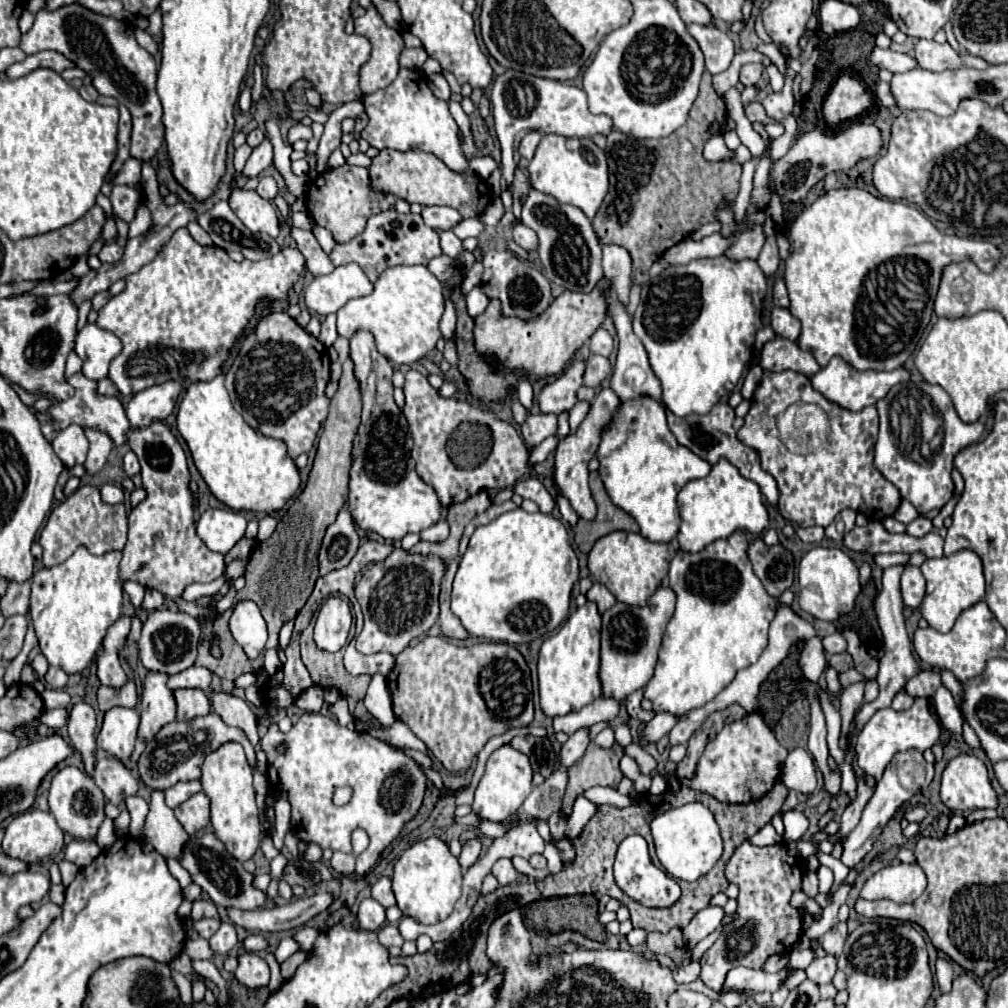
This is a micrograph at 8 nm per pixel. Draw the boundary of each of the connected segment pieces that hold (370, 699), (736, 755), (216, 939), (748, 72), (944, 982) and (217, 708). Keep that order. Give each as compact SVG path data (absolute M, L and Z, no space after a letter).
M374 674L368 694L364 698L364 706L368 712L382 724L382 726L392 726L394 724L394 712L392 712L392 700L390 692L386 686L386 678L382 674Z
M760 712L746 714L742 720L730 722L722 732L706 746L694 780L682 780L682 784L706 792L726 804L744 804L760 800L768 794L774 784L780 782L782 766L788 756L788 750L780 746L774 732L768 728Z
M222 924L220 930L210 938L210 948L214 950L214 954L228 954L230 950L236 948L236 930L232 924Z
M746 64L746 66L742 66L742 70L740 70L740 82L744 84L744 86L750 86L750 84L756 84L758 80L760 80L760 76L762 76L762 72L764 72L764 64Z
M946 958L936 960L936 978L938 978L938 986L942 992L950 992L952 988L952 978L954 978L954 970L952 964Z
M220 692L212 696L212 710L230 726L238 726L246 732L248 740L256 746L259 744L259 736L256 734L256 716L252 706L242 700L242 698L234 698L232 694Z

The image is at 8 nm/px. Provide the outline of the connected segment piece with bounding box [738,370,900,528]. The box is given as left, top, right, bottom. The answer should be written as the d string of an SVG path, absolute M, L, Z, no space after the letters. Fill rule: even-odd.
M764 372L754 398L750 402L750 412L744 418L744 426L738 430L738 440L746 446L752 446L762 462L762 468L772 474L778 482L778 490L780 490L780 502L778 502L778 512L794 522L800 528L808 528L808 526L828 526L832 524L834 516L844 510L844 508L852 508L856 512L862 512L868 520L878 520L882 522L884 518L892 516L896 512L896 508L900 504L896 504L896 500L900 502L900 492L896 492L894 484L890 484L876 468L874 468L874 440L878 438L878 414L876 414L876 406L866 406L860 412L850 412L844 410L832 402L828 402L822 394L818 394L808 376L802 376L798 372ZM796 402L806 402L806 404L818 404L830 420L830 434L828 434L828 444L824 444L820 450L812 452L812 454L792 454L786 450L786 446L780 442L778 438L778 414L784 412L790 404Z

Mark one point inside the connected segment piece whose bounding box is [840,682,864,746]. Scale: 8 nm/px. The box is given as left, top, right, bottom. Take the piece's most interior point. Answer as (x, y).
(851, 698)

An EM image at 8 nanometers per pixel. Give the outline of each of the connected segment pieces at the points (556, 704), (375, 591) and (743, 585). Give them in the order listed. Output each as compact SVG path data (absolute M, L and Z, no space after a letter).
M586 602L582 608L578 608L574 614L568 616L568 620L558 628L556 634L546 638L540 648L538 656L538 688L540 688L540 706L546 716L566 716L572 710L580 710L588 704L592 704L596 698L602 696L600 680L598 680L598 668L600 668L600 614L594 602Z
M396 548L386 560L374 564L356 584L356 598L364 612L364 628L356 638L362 654L390 652L398 654L412 638L422 636L438 618L440 580L446 564L438 556L420 556Z
M736 532L726 540L716 540L698 554L678 550L670 562L668 586L676 594L676 612L664 632L656 672L644 688L644 698L652 702L654 712L670 712L682 718L690 710L714 700L716 694L734 680L738 670L758 660L768 644L768 624L774 618L778 604L752 572L748 560L748 538L744 532Z

